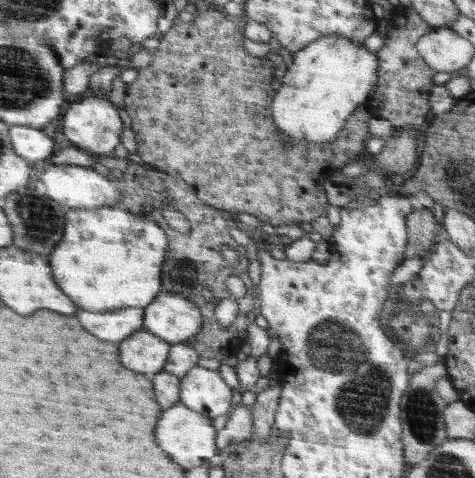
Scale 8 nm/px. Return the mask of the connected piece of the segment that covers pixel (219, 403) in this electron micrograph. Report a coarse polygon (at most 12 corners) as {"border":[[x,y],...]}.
{"border":[[196,365],[180,381],[179,403],[212,419],[238,397],[218,370]]}

